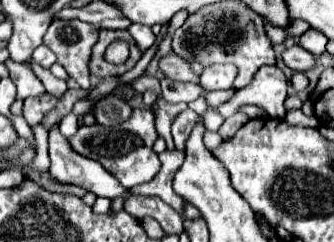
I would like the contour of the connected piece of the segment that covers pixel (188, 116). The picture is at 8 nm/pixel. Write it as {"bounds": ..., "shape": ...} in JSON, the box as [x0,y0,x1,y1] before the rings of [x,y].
{"bounds":[171,109,203,151],"shape":[[[185,109],[183,113],[177,115],[177,119],[173,121],[173,127],[171,127],[171,133],[173,133],[173,141],[175,141],[175,147],[183,151],[183,145],[185,145],[185,139],[189,137],[191,129],[197,125],[197,123],[203,123],[203,119],[191,111],[191,109]]]}

